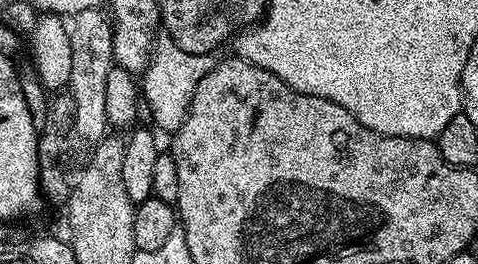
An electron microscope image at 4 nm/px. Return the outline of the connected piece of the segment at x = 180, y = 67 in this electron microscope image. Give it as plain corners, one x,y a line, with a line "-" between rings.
162,41
155,45
152,61
141,75
140,98
145,109
146,106
150,109
150,118
155,122
153,125
159,131
167,130
167,135
173,136
180,124
184,124
186,109
190,107
196,84
204,80
206,73
213,68
216,58
214,54
189,54
174,42

